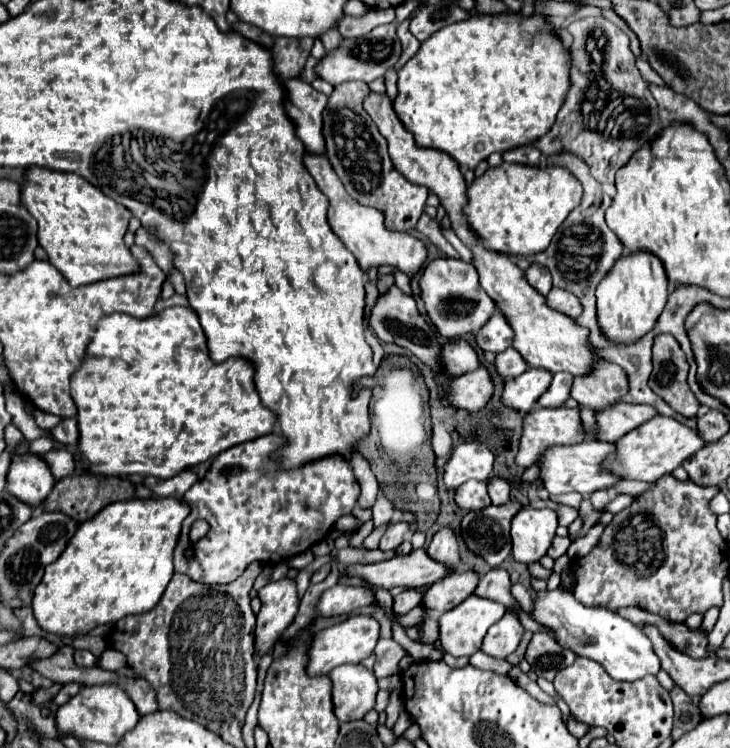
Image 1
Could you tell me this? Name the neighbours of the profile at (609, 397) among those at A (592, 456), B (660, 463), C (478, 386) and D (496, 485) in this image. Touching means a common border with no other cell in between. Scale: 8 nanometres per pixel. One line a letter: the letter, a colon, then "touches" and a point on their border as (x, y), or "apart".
A: apart
B: apart
C: apart
D: apart

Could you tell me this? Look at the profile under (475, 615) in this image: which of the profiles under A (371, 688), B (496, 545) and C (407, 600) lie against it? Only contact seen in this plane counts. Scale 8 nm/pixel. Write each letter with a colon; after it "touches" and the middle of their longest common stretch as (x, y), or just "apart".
A: apart
B: apart
C: apart

